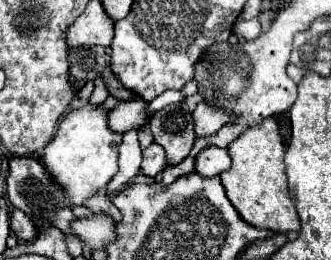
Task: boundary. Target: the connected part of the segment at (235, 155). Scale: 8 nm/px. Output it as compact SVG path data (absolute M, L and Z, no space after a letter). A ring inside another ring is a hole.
M267 118L261 122L261 126L241 134L237 140L233 140L233 144L227 146L227 150L231 156L231 168L221 174L221 184L239 216L257 228L269 228L281 234L289 230L299 232L301 224L287 188L283 164L285 148L275 118Z

